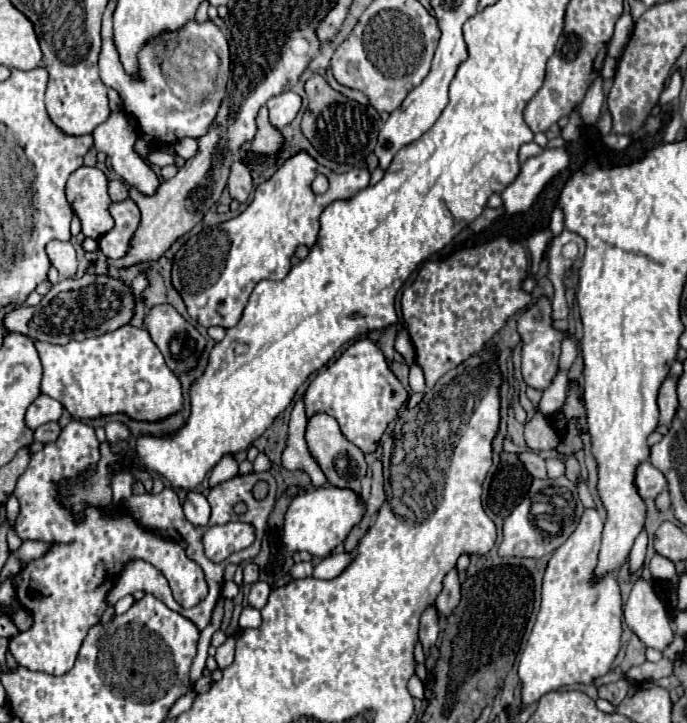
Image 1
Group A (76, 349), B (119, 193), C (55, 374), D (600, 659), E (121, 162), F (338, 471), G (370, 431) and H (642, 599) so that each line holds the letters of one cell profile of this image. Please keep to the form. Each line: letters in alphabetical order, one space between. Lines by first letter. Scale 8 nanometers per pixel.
A C
B
D
E
F
G
H

